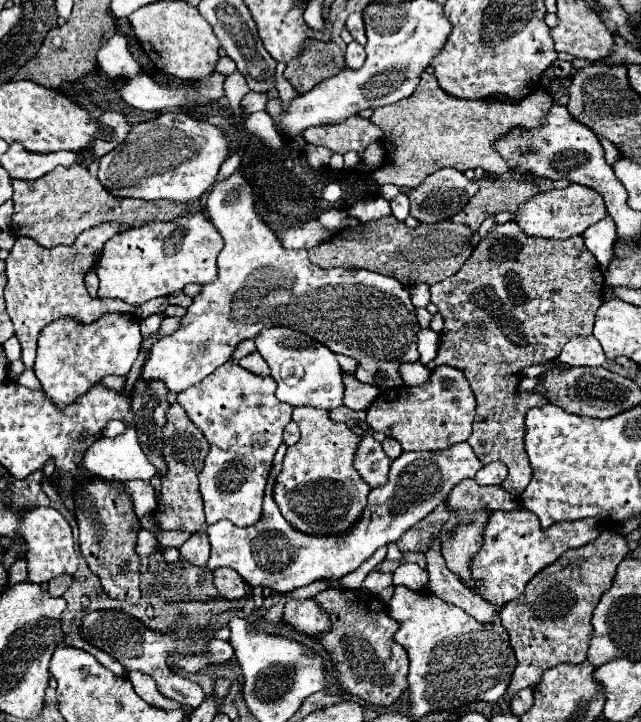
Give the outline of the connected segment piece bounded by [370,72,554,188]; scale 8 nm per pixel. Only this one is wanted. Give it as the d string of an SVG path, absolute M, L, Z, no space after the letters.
M424 72L412 96L390 106L374 108L370 122L384 132L380 142L386 148L386 160L382 168L372 172L372 178L378 184L390 182L400 188L416 188L426 176L446 166L452 166L460 172L480 166L486 172L504 174L510 168L494 150L494 140L514 126L538 126L552 104L554 100L546 92L534 92L522 98L520 104L456 98L438 86L434 74Z

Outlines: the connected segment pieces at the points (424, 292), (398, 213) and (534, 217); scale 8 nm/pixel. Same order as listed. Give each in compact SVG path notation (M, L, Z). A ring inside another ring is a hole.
M414 284L410 288L410 298L414 306L426 306L430 302L430 286L428 284Z
M398 194L396 198L392 198L390 200L390 206L392 206L392 214L402 222L402 220L406 220L406 216L408 216L408 212L410 212L410 204L408 204L408 196L406 194Z
M570 184L566 188L540 192L540 194L528 198L524 204L520 204L514 220L528 236L540 236L540 238L550 238L550 240L566 240L566 238L582 234L588 226L596 224L604 216L608 216L606 204L594 188L586 188L582 184L580 186Z

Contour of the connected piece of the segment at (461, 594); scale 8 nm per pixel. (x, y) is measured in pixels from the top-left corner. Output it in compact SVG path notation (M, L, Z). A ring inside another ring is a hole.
M434 540L432 548L426 552L426 568L428 568L428 582L430 582L430 592L438 598L442 598L448 604L454 604L458 608L462 608L464 612L468 612L474 620L482 620L492 622L492 618L496 616L498 608L490 606L490 602L482 600L482 596L478 596L476 592L470 592L470 588L466 588L456 574L452 574L446 564L444 558L440 556L440 542Z

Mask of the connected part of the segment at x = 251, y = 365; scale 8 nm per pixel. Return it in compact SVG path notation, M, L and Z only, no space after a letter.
M258 352L238 360L238 364L244 368L244 370L250 370L252 374L258 374L258 376L268 376L270 374L270 368L266 368L266 362L262 360L262 356L258 356Z

